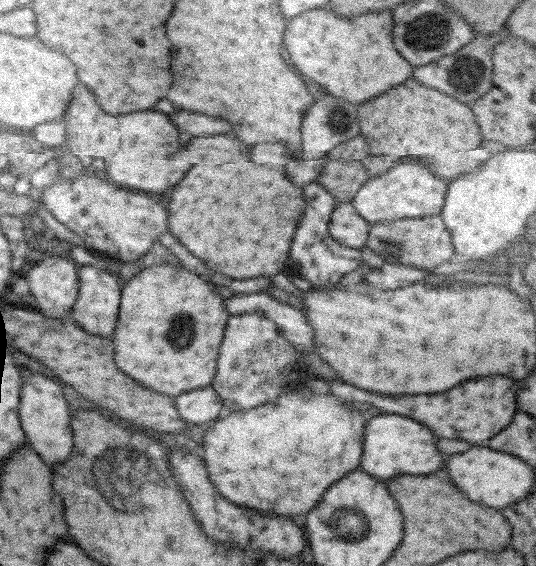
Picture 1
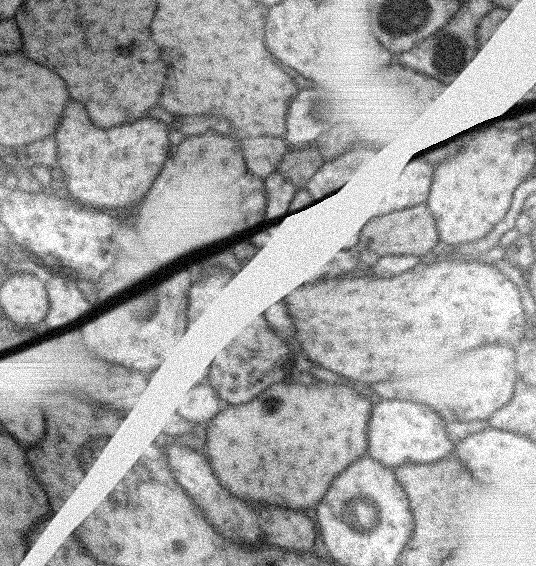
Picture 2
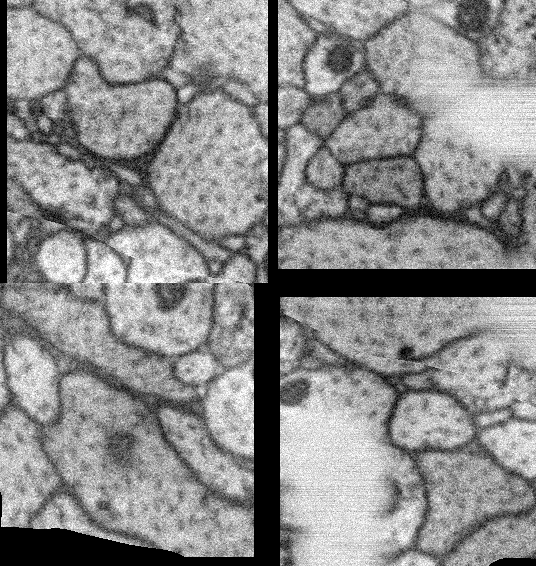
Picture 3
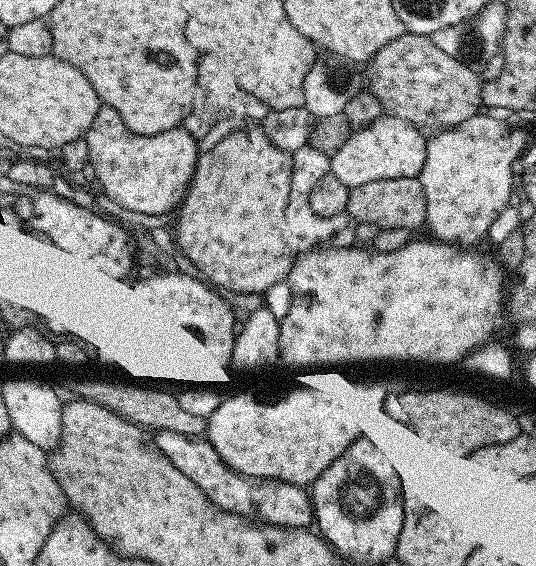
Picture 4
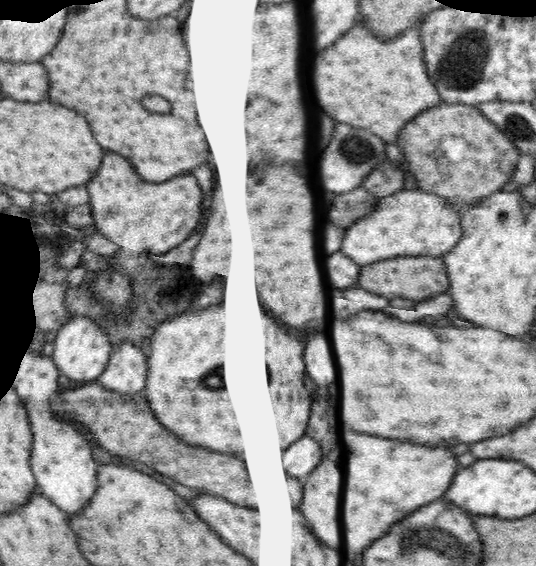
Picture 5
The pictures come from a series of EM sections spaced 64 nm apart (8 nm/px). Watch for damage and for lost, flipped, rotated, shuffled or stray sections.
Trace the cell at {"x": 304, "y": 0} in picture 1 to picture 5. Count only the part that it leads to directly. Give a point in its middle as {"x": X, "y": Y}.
{"x": 335, "y": 9}

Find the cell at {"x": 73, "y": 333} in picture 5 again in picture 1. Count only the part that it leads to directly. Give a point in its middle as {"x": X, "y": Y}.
{"x": 53, "y": 283}

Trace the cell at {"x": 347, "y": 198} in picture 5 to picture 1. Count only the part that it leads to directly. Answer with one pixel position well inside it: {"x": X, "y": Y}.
{"x": 344, "y": 180}

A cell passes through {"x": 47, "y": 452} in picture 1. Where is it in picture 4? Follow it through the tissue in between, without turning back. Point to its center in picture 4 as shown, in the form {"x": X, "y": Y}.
{"x": 33, "y": 405}

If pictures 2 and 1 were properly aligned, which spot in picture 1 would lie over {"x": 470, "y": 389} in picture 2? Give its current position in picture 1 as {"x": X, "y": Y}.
{"x": 473, "y": 411}

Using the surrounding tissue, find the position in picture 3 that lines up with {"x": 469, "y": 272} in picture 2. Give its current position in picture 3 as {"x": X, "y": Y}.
{"x": 460, "y": 232}

